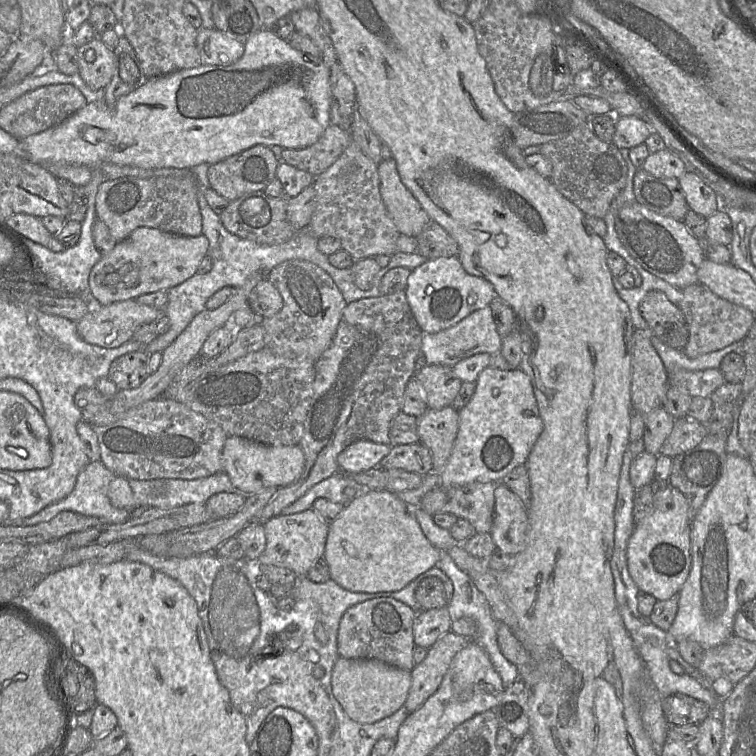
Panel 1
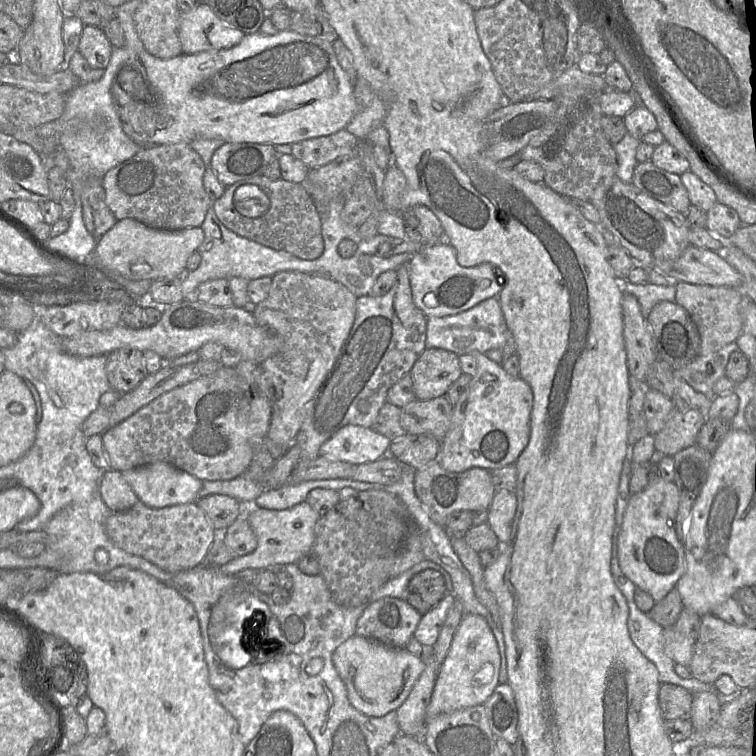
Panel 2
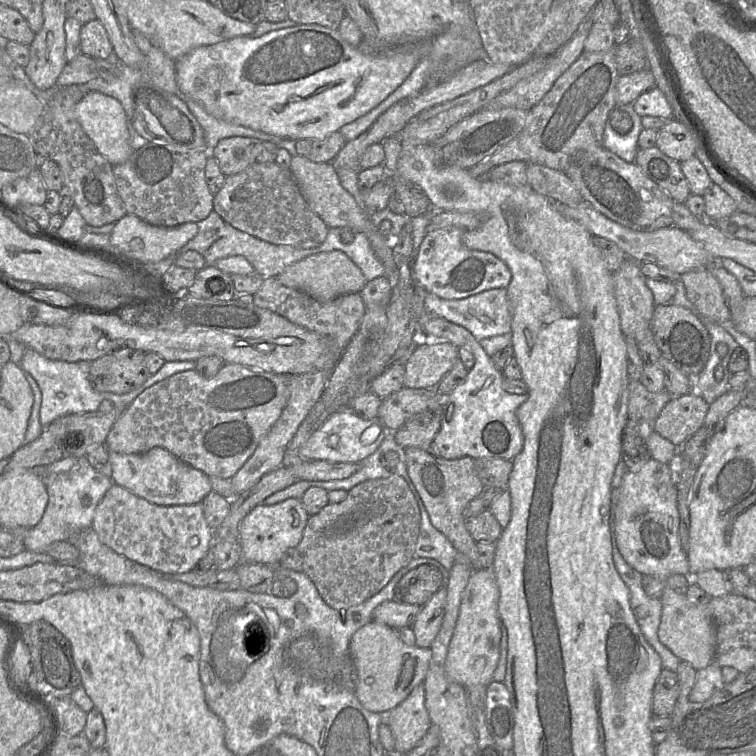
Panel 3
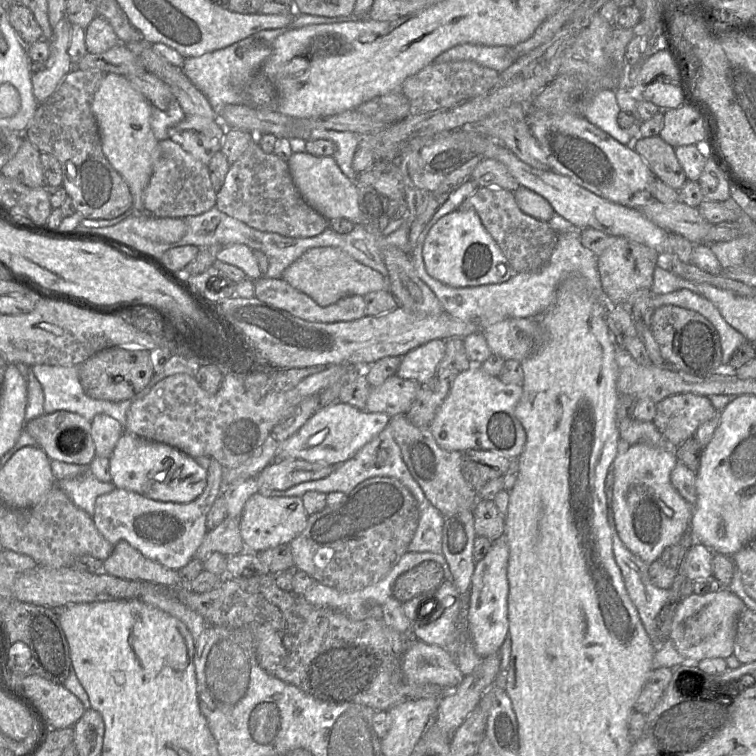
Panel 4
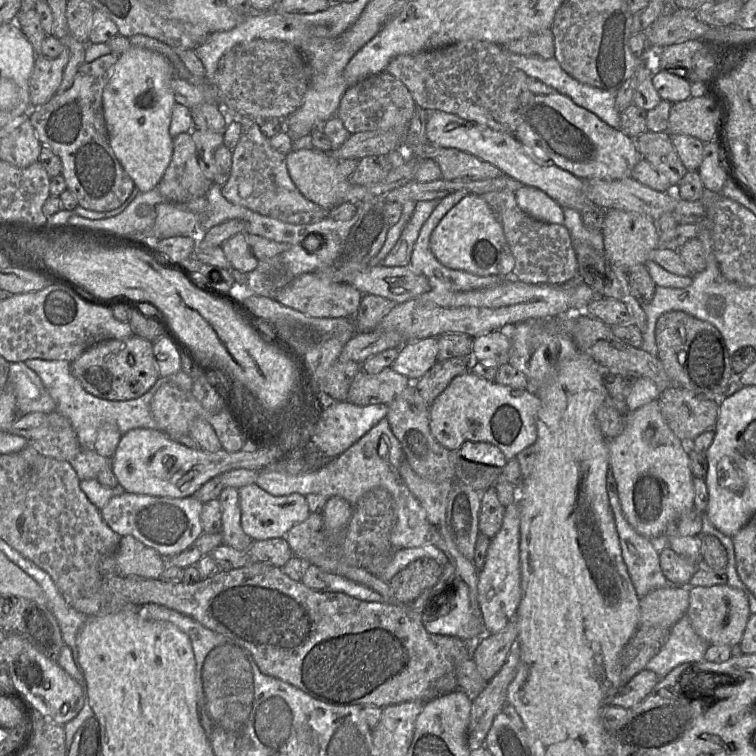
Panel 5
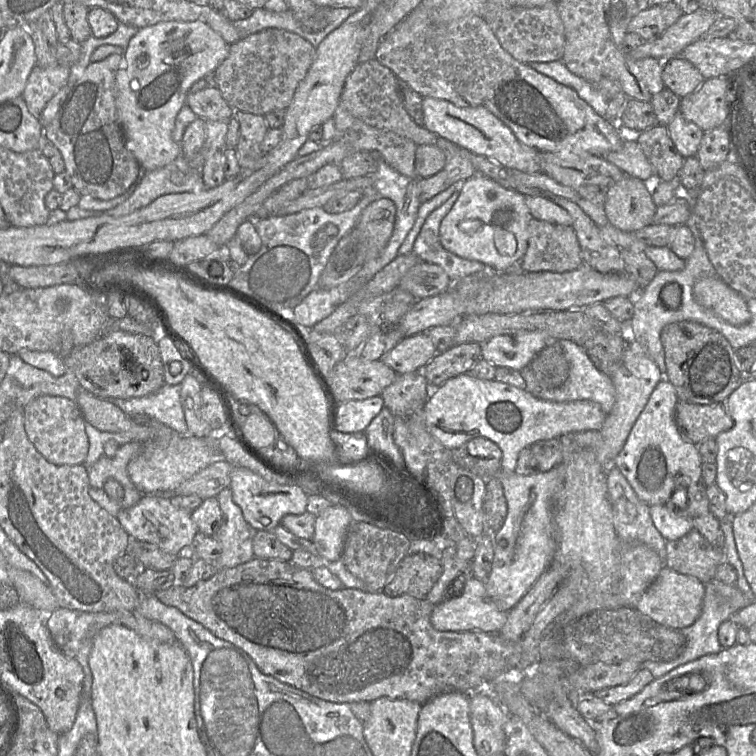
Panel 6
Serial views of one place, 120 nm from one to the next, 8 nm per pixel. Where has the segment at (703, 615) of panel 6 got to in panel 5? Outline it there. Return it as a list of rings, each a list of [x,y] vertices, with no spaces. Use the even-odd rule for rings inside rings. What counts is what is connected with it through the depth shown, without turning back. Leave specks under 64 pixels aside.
[[[685,614],[670,628],[664,645],[648,661],[646,668],[663,678],[683,663],[702,660],[709,646],[706,640],[696,634]]]

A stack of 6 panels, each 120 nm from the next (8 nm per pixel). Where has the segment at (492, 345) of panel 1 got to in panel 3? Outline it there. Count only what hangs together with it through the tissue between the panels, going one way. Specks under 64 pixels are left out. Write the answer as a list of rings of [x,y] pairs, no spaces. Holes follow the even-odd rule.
[[[493,288],[475,295],[447,300],[432,293],[426,293],[425,308],[432,315],[442,317],[467,329],[476,340],[509,333],[511,330],[511,306],[506,288]]]

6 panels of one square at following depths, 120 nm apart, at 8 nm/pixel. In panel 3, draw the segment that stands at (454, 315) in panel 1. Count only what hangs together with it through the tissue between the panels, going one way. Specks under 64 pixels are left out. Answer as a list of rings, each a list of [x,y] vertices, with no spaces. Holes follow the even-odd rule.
[[[449,226],[425,234],[412,262],[417,284],[440,298],[463,299],[493,288],[506,288],[511,280],[507,265],[490,252],[471,250],[462,242],[464,230]]]

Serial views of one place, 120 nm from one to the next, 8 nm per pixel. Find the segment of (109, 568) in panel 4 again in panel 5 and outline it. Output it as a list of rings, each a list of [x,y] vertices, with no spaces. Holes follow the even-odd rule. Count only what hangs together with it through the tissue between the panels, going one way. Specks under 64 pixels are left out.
[[[131,535],[121,538],[115,558],[119,576],[160,579],[167,567],[165,559],[156,550]]]

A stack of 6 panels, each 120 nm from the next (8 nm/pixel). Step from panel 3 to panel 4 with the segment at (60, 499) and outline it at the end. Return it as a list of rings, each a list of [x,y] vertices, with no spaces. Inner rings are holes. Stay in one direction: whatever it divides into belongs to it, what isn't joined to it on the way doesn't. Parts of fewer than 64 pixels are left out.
[[[89,470],[75,478],[58,480],[56,485],[66,493],[75,506],[90,516],[94,514],[96,499],[116,489],[113,482],[99,481]]]

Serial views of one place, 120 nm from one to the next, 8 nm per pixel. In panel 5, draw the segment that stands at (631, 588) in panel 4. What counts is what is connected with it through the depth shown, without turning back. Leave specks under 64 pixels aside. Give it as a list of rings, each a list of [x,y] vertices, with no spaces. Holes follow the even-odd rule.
[[[610,466],[607,470],[606,489],[609,497],[609,503],[615,519],[615,526],[621,548],[621,556],[626,565],[628,574],[639,599],[654,589],[671,585],[661,571],[659,563],[659,552],[654,547],[652,541],[637,533],[625,518],[618,496],[617,483],[612,474]]]

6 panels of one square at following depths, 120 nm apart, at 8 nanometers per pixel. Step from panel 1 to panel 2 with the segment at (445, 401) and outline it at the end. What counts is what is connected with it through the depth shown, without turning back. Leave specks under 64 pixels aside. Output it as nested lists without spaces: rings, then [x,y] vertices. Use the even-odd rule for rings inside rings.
[[[425,348],[410,370],[413,391],[420,400],[445,395],[461,374],[459,356],[441,348]]]

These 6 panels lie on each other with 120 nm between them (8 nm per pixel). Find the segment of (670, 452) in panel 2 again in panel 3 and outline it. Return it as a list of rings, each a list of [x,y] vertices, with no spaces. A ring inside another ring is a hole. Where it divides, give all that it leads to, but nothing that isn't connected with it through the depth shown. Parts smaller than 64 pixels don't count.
[[[695,393],[673,397],[655,419],[654,430],[676,447],[681,447],[703,427],[709,406]]]

